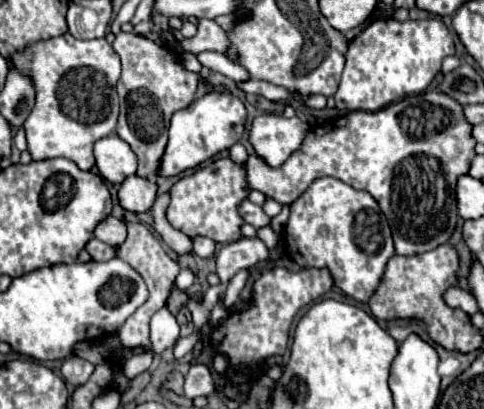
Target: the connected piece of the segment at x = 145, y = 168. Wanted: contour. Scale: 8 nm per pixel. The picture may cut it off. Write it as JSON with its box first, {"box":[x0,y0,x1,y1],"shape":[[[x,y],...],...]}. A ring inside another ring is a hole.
{"box":[112,32,200,180],"shape":[[[120,32],[112,46],[122,58],[122,76],[118,80],[120,118],[116,132],[138,156],[136,174],[152,180],[166,148],[170,118],[176,110],[182,110],[194,102],[200,76],[186,70],[170,46],[156,44],[146,36]]]}

